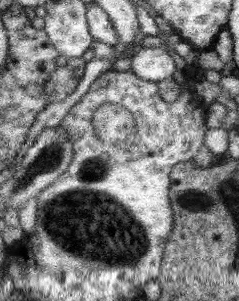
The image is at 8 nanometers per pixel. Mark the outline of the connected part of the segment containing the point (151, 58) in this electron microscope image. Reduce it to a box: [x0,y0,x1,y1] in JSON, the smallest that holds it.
[130,45,175,82]

